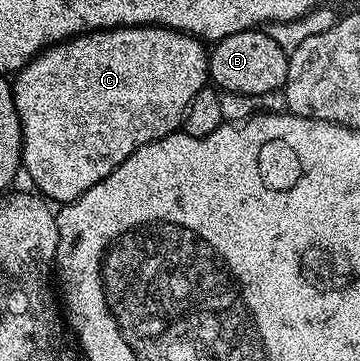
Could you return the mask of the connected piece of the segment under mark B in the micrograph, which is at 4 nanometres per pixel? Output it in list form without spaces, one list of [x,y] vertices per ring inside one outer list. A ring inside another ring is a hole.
[[[257,27],[238,31],[238,35],[226,35],[226,39],[215,42],[208,55],[208,75],[211,84],[225,93],[242,95],[272,95],[283,90],[288,74],[289,54],[271,37]]]

